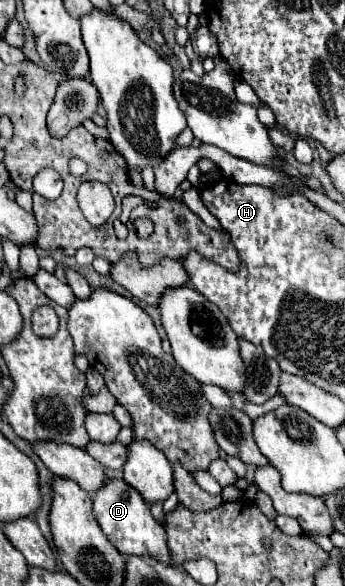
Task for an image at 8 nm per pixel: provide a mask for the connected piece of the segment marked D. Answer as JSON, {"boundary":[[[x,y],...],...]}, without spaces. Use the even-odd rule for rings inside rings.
{"boundary":[[[107,480],[107,484],[95,494],[93,512],[111,544],[123,556],[151,556],[163,564],[171,562],[171,550],[167,548],[167,536],[163,526],[151,516],[149,506],[127,486],[123,480]]]}

